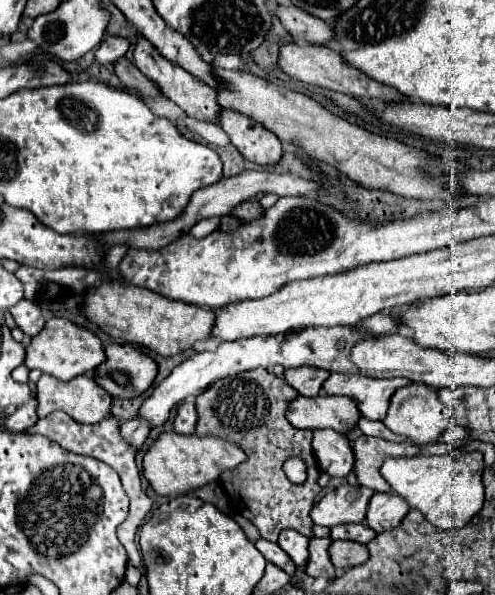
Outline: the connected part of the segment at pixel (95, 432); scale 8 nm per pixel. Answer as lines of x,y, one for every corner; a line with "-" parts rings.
53,412
41,420
35,422
33,428
29,428
27,432
37,432
37,434
43,434
47,436
49,440
53,442
59,442
65,450
69,452
75,452
75,454
83,454
83,456
91,456
91,458
97,458
97,460
103,460
105,464
109,464
121,478
123,482
123,488
131,500
131,508
129,508
129,518
117,528
117,536
121,540
121,544
125,546
127,550
127,558
129,558
129,564
139,568
141,566
141,556
137,552
137,546
135,546
135,534
143,522
143,518
149,514
151,510
151,498
141,490
141,482
139,482
139,472
137,472
137,466
135,466
135,450
127,444
127,442
121,442
121,434
119,434
119,424
115,418
105,418
97,424
79,424
75,422
71,416
67,416
65,412

